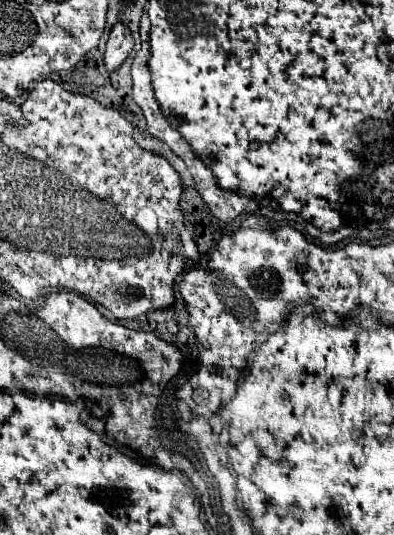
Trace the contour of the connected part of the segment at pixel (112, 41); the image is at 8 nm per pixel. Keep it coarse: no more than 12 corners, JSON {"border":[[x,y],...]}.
{"border":[[116,23],[106,41],[108,71],[124,63],[132,47],[128,25]]}

